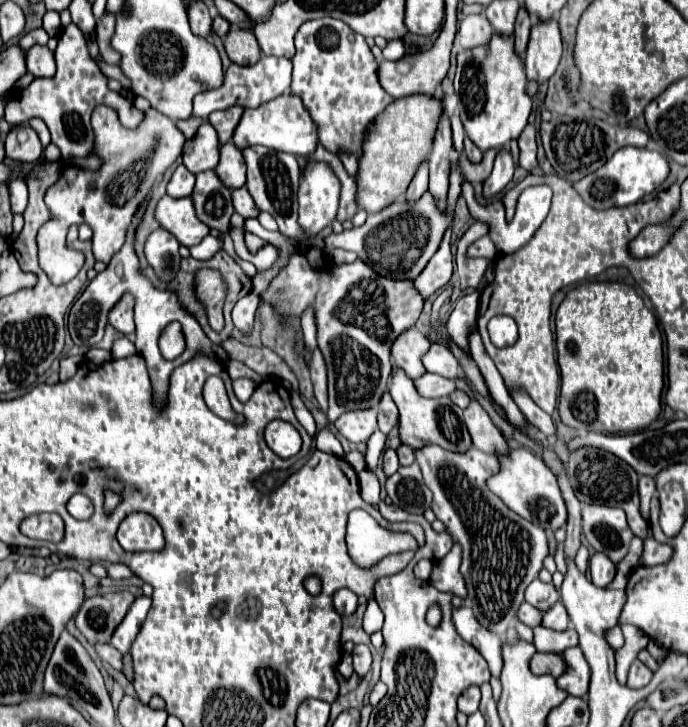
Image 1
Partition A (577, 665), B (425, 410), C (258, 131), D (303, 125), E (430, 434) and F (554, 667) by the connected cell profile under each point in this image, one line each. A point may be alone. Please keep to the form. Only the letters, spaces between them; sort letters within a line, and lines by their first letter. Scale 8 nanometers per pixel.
A
B E
C D
F

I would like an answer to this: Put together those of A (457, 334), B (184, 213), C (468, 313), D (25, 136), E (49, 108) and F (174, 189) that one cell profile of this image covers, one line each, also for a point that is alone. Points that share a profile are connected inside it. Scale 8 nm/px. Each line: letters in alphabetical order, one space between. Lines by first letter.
A C
B
D
E
F

